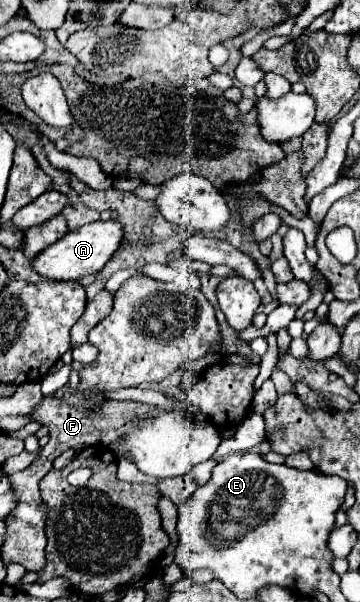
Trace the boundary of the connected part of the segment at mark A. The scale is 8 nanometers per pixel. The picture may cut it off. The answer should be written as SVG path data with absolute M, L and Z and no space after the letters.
M98 220L98 222L90 222L84 224L76 230L66 232L60 242L50 244L48 248L44 248L34 260L30 260L32 270L48 280L78 280L80 276L86 274L96 274L116 252L116 248L120 246L122 240L122 226L116 220Z

